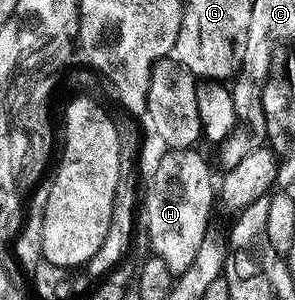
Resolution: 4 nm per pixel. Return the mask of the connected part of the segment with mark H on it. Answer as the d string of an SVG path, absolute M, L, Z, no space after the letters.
M198 149L165 152L167 155L154 167L146 189L146 235L153 254L175 275L183 275L196 261L196 252L207 246L206 230L216 203L216 175L210 172Z

